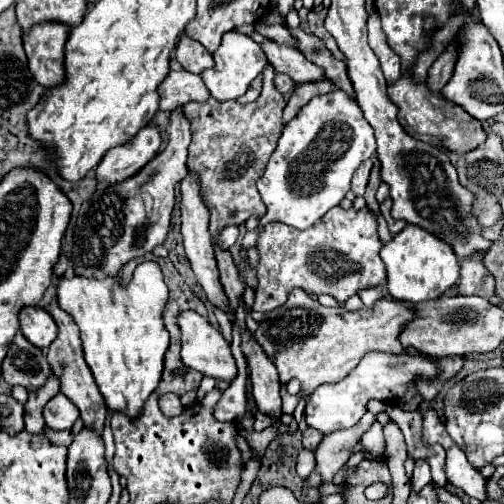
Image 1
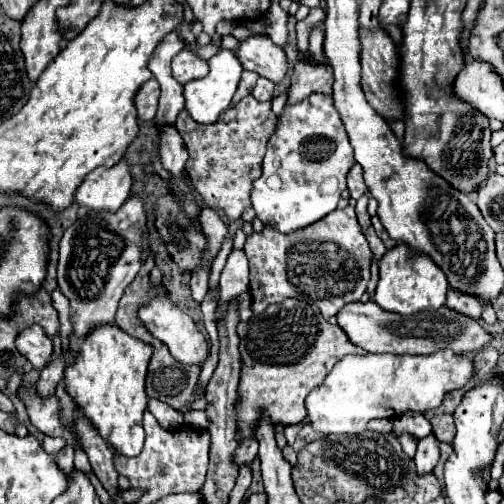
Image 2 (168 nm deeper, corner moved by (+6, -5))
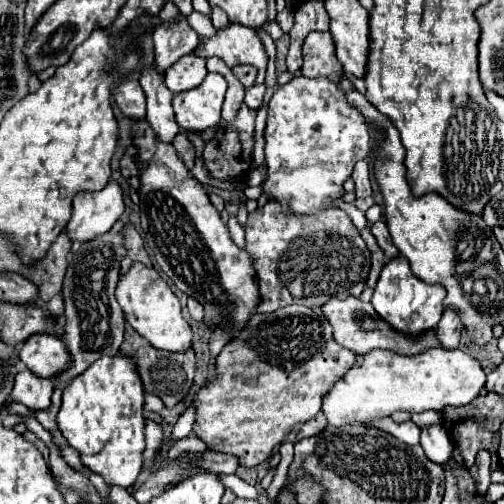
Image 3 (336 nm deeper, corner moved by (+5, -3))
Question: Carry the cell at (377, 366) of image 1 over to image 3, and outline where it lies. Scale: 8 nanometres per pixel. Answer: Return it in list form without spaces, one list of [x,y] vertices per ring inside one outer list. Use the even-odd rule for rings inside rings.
[[[373,349],[359,357],[359,363],[351,367],[343,377],[339,377],[331,389],[323,395],[323,407],[329,425],[343,427],[353,423],[371,423],[383,417],[389,417],[395,411],[407,411],[407,413],[421,413],[421,411],[441,411],[447,405],[459,407],[471,403],[479,391],[485,385],[485,371],[477,359],[463,353],[461,349],[427,349],[419,355],[399,355],[387,349]]]

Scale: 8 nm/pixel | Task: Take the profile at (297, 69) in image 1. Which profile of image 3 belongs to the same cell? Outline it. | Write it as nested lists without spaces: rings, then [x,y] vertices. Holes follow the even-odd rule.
[[[231,23],[227,29],[217,31],[215,37],[207,39],[203,47],[199,47],[195,53],[201,57],[217,55],[219,59],[227,63],[227,67],[235,67],[239,63],[253,65],[258,71],[255,85],[265,83],[265,71],[267,71],[269,57],[255,29]]]

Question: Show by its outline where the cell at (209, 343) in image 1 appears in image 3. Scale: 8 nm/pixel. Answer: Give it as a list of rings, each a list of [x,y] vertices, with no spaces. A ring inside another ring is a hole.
[[[133,263],[117,283],[117,301],[129,325],[143,335],[153,347],[163,351],[187,351],[193,345],[193,329],[181,315],[181,303],[165,279],[153,267]]]

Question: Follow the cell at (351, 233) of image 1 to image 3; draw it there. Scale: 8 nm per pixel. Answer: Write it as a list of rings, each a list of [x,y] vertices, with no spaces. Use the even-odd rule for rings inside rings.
[[[269,201],[263,209],[249,213],[245,239],[245,251],[251,255],[259,279],[259,313],[273,313],[291,303],[323,307],[331,297],[359,297],[367,287],[369,249],[351,217],[337,207],[305,217],[281,217],[281,209]]]

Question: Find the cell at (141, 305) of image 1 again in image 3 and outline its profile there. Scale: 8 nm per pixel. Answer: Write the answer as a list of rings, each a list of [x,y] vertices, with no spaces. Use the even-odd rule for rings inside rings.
[[[121,351],[117,355],[103,355],[85,373],[69,381],[69,385],[63,389],[63,403],[57,415],[57,423],[69,445],[81,453],[81,461],[89,471],[99,473],[109,485],[133,485],[137,481],[137,475],[141,473],[141,453],[145,449],[143,383],[137,373],[137,363],[133,361],[133,357],[123,355]]]

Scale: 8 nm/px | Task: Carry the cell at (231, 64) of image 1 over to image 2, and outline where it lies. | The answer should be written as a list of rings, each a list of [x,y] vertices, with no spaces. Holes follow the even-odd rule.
[[[222,49],[218,51],[218,55],[214,55],[210,61],[210,73],[204,77],[204,79],[198,79],[198,81],[190,81],[184,85],[184,99],[186,99],[186,105],[184,109],[190,113],[190,117],[200,123],[200,125],[210,125],[210,123],[216,123],[218,115],[230,107],[230,101],[232,101],[232,95],[236,93],[236,87],[240,83],[240,75],[242,75],[242,65],[240,61],[236,59],[236,55],[230,51],[230,49]]]

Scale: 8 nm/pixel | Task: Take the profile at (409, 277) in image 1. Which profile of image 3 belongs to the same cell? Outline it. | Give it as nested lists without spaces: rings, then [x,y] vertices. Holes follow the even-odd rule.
[[[403,255],[391,259],[383,271],[381,277],[375,285],[375,295],[371,299],[375,311],[389,321],[389,325],[393,325],[397,331],[401,333],[423,333],[427,329],[433,329],[443,313],[443,299],[445,299],[447,291],[441,285],[429,285],[421,279],[417,279],[411,269],[409,263],[405,261]]]

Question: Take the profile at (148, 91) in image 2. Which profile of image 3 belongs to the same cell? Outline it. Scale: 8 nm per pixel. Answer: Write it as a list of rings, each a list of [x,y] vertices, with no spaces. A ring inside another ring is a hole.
[[[127,79],[119,83],[113,91],[113,97],[125,115],[133,119],[145,119],[145,91],[141,89],[137,79]]]

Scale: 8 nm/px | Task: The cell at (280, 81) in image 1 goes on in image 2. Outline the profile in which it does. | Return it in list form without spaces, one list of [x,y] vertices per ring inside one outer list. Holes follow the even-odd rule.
[[[260,77],[258,83],[256,83],[256,87],[252,89],[252,95],[258,101],[270,101],[274,97],[274,83],[268,81],[268,79],[264,79],[264,77]]]

